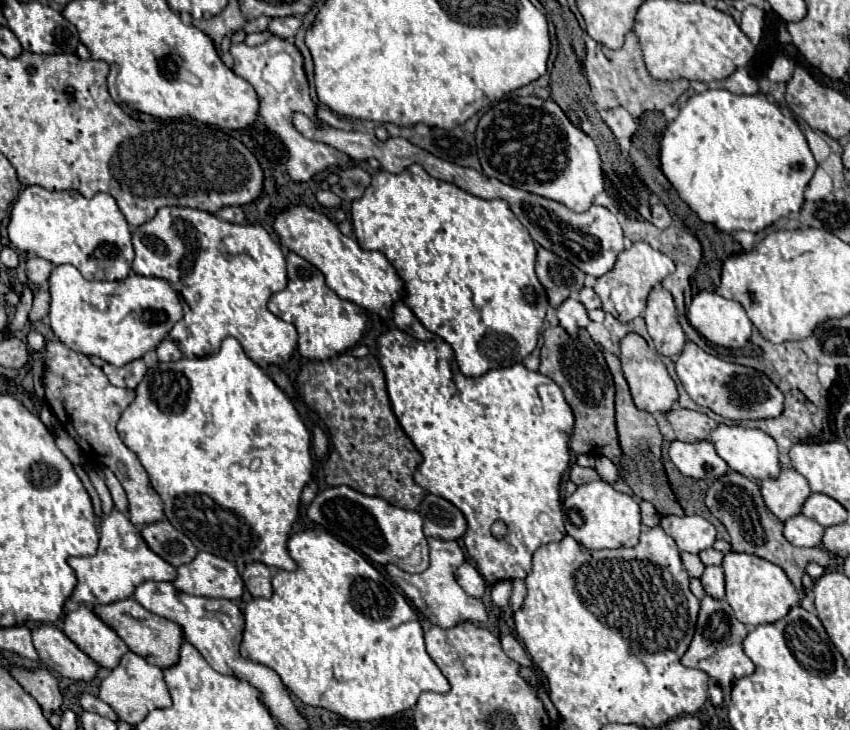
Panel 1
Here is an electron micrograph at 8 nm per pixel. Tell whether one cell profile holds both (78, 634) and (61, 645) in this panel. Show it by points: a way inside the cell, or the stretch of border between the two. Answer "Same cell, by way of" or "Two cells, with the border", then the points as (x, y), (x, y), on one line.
Two cells, with the border (60, 626), (65, 636), (75, 646), (78, 646), (79, 650), (82, 650), (89, 656), (93, 662), (96, 662), (100, 669)

